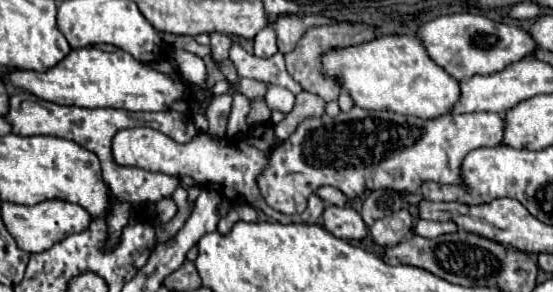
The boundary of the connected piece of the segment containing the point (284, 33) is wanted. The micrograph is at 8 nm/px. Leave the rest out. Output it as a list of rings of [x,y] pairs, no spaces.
[[[281,16],[273,28],[277,32],[277,44],[279,44],[279,52],[287,54],[295,48],[295,44],[299,42],[299,38],[305,34],[307,28],[311,26],[321,26],[321,24],[333,24],[331,18],[325,16]]]

